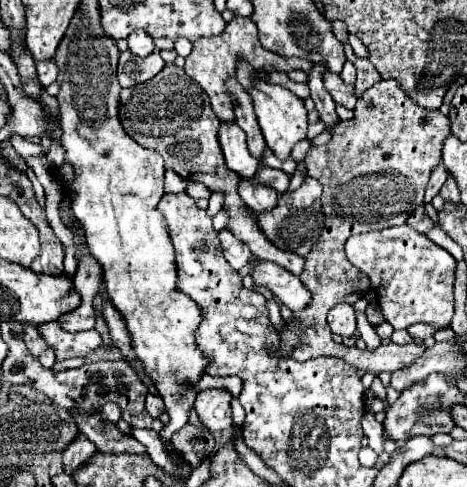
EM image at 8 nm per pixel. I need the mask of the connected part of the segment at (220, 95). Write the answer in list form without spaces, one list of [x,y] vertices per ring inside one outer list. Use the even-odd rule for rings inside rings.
[[[234,18],[226,24],[226,30],[218,36],[208,36],[208,38],[198,38],[194,42],[194,48],[190,52],[190,56],[186,56],[186,64],[184,64],[184,72],[196,80],[202,90],[208,94],[212,110],[216,112],[216,116],[220,120],[234,120],[234,110],[232,110],[232,98],[226,94],[224,90],[224,80],[236,72],[236,58],[242,56],[246,62],[250,62],[254,68],[264,68],[268,72],[274,70],[282,70],[282,72],[290,72],[290,70],[304,70],[306,74],[310,74],[313,63],[301,58],[282,58],[280,54],[272,54],[272,50],[266,50],[260,42],[258,42],[258,32],[256,26],[250,18]]]

